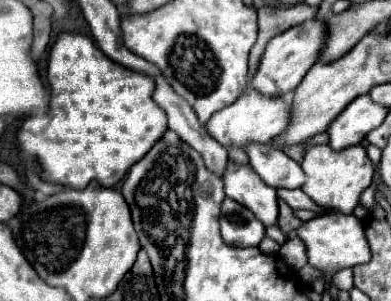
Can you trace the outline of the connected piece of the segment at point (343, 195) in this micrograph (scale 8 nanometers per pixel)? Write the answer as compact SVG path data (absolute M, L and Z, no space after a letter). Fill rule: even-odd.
M327 144L311 146L301 162L301 168L307 176L301 190L319 206L341 212L341 214L353 212L353 208L359 204L359 196L363 194L365 188L369 188L373 180L373 172L375 172L363 146L349 146L341 152L335 152Z

